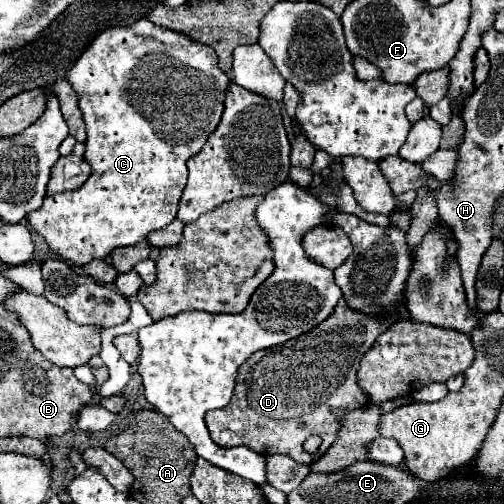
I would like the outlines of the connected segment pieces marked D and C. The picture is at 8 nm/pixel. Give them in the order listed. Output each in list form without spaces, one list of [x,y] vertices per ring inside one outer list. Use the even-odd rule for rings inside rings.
[[[341,299],[335,307],[335,311],[319,323],[315,329],[307,331],[305,335],[299,335],[297,339],[285,341],[283,345],[275,345],[263,351],[253,353],[241,367],[237,375],[237,387],[235,395],[229,401],[227,407],[219,411],[209,411],[205,421],[207,429],[211,433],[211,439],[221,447],[235,447],[235,445],[247,445],[253,451],[259,451],[263,455],[275,455],[283,453],[293,457],[297,463],[311,465],[317,459],[321,459],[327,449],[337,439],[337,431],[341,427],[341,419],[335,413],[335,409],[361,409],[369,405],[369,397],[361,391],[357,383],[357,367],[361,357],[371,349],[371,345],[377,341],[377,337],[387,331],[385,323],[381,319],[369,319],[369,315],[361,315],[359,311],[353,311],[345,299]],[[309,435],[319,435],[323,441],[315,453],[307,453],[303,449],[303,443]]]
[[[139,19],[129,27],[109,27],[105,29],[101,35],[95,37],[95,41],[85,49],[85,53],[79,57],[79,61],[73,65],[73,69],[67,73],[67,81],[73,85],[75,93],[79,95],[79,109],[83,113],[83,121],[85,121],[85,131],[87,131],[87,153],[85,159],[91,165],[93,173],[91,177],[75,191],[71,193],[57,193],[57,195],[49,195],[45,197],[45,203],[41,205],[41,209],[33,211],[27,219],[29,223],[35,227],[35,231],[45,237],[49,249],[65,259],[71,259],[75,265],[85,265],[93,259],[103,259],[107,257],[115,247],[125,247],[125,245],[133,245],[139,243],[141,239],[145,239],[151,231],[163,229],[165,225],[169,225],[175,215],[177,215],[177,203],[181,199],[183,187],[187,183],[187,159],[197,155],[201,151],[201,147],[205,145],[207,137],[215,131],[215,127],[219,125],[219,119],[223,115],[223,101],[225,101],[225,93],[227,87],[231,83],[231,77],[227,73],[223,73],[217,67],[217,53],[209,47],[209,45],[201,45],[191,41],[185,35],[179,35],[175,31],[169,31],[165,27],[159,27],[155,23],[151,23],[149,19]],[[131,83],[135,83],[135,105],[131,103],[131,95],[129,95],[129,87]]]

